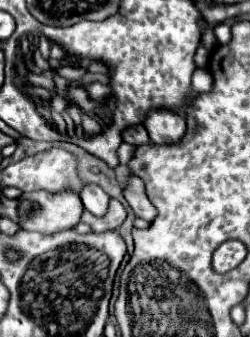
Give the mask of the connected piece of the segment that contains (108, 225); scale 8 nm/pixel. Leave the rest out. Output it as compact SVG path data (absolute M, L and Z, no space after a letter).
M110 199L110 207L104 217L92 217L92 213L88 211L82 213L82 221L88 223L94 231L116 231L124 219L126 219L126 209L116 199Z

